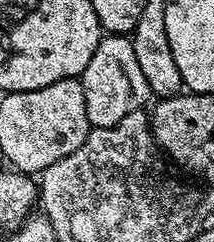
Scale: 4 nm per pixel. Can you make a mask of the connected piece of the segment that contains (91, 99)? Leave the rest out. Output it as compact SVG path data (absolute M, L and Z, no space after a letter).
M127 35L100 36L97 51L93 51L93 59L89 59L89 67L85 67L81 80L85 91L85 115L92 129L121 123L125 115L140 112L152 96L149 83L145 83L145 74L137 64L133 43Z

